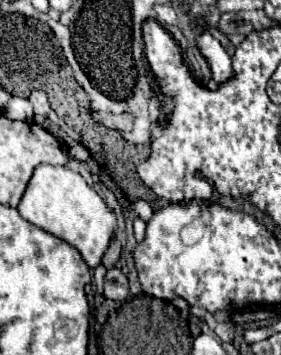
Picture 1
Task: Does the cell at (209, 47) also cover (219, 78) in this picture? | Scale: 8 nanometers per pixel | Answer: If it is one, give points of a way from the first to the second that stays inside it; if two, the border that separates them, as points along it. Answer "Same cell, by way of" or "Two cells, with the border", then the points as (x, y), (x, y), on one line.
Same cell, by way of (215, 63)

